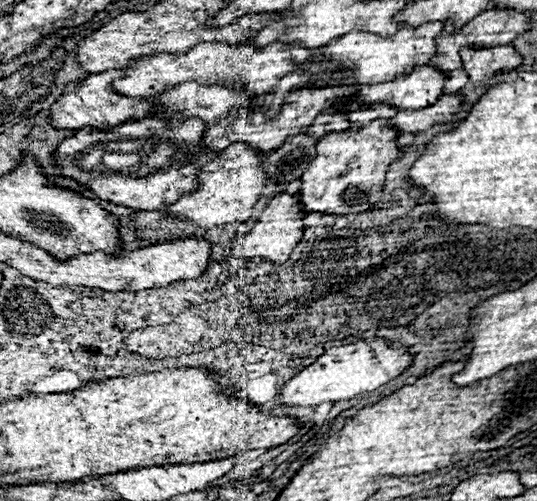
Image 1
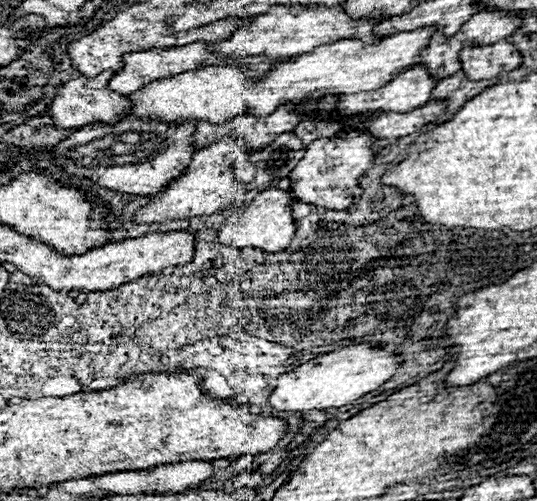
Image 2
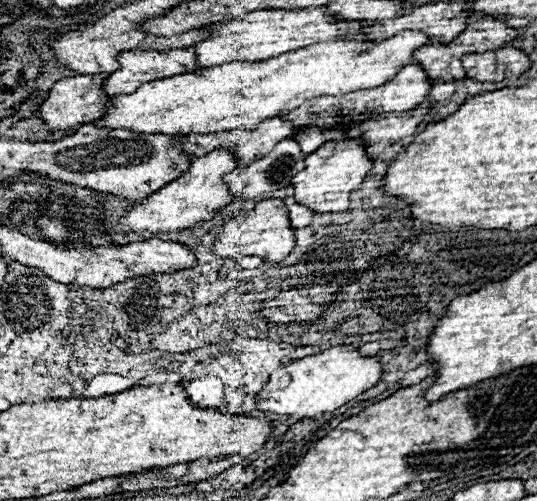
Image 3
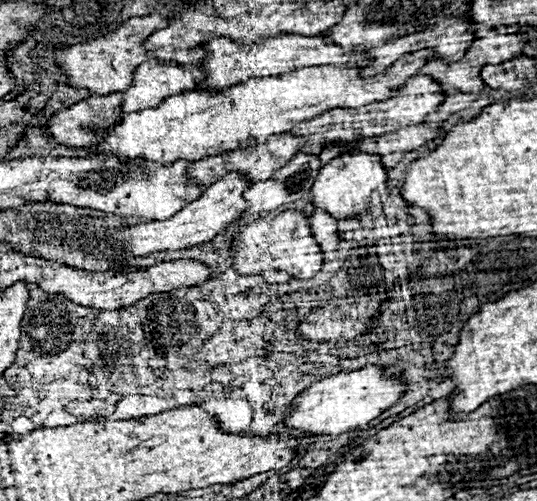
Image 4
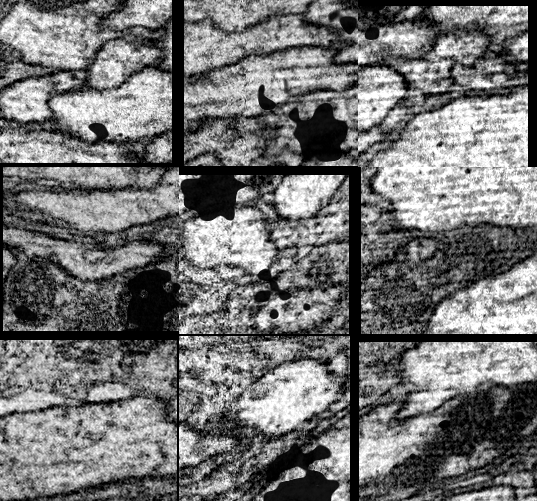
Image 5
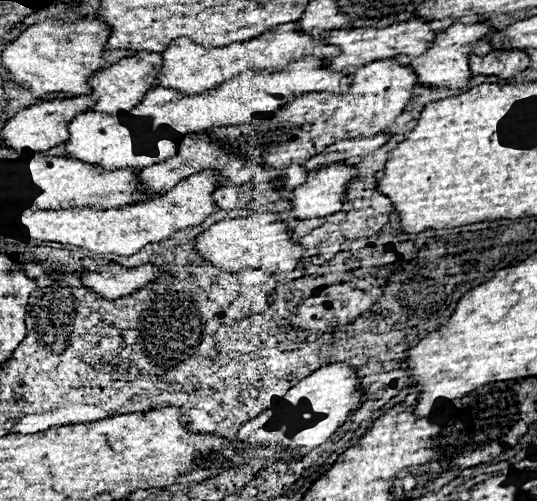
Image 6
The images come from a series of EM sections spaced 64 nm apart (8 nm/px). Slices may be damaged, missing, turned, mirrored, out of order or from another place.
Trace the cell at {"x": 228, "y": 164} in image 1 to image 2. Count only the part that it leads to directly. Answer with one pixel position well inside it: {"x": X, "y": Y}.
{"x": 218, "y": 176}

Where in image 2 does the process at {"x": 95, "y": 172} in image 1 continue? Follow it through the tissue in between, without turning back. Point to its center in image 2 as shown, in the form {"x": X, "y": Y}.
{"x": 130, "y": 157}

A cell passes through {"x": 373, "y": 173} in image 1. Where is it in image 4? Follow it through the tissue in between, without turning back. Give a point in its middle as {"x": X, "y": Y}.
{"x": 343, "y": 189}

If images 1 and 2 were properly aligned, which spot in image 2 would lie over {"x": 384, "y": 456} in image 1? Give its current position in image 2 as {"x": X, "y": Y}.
{"x": 383, "y": 460}

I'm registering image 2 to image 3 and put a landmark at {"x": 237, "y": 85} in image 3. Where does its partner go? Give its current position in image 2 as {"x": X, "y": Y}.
{"x": 240, "y": 81}

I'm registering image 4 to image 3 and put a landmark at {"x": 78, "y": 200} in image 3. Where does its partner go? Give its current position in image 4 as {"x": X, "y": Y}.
{"x": 99, "y": 223}

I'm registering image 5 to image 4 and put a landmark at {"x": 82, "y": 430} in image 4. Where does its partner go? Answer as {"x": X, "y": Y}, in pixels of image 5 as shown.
{"x": 53, "y": 415}

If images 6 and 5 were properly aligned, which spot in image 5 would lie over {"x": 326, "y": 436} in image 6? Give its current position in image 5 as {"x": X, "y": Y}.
{"x": 285, "y": 433}

